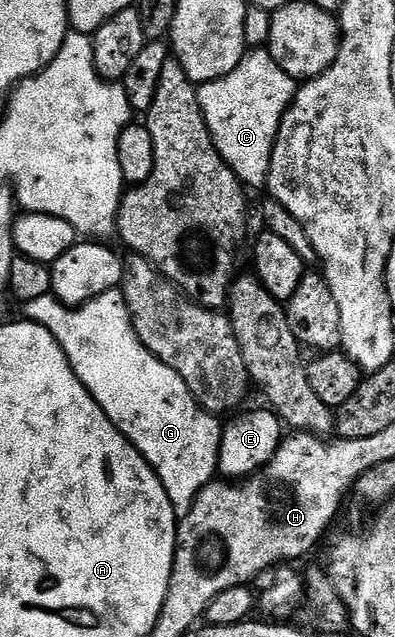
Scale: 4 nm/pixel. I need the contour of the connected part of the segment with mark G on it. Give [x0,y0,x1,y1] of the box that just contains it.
[23,290,223,517]

